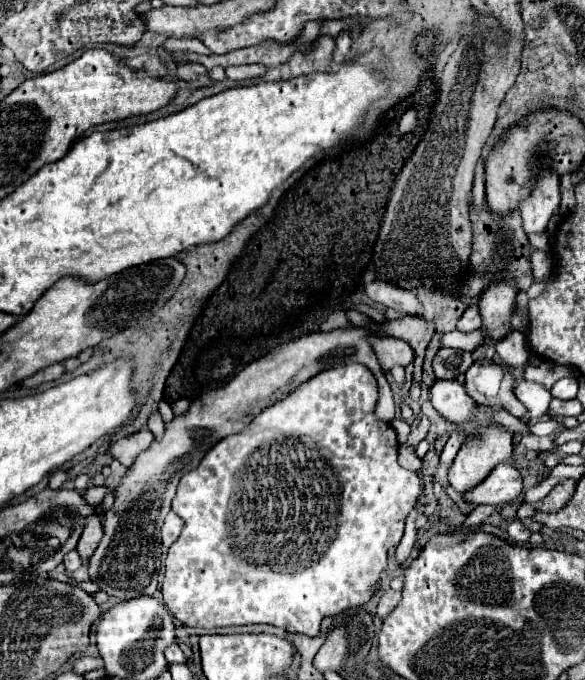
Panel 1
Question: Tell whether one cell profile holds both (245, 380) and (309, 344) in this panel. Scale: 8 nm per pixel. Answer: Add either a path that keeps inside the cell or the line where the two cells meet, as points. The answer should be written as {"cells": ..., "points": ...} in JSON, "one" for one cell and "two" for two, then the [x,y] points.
{"cells":"one","points":[[276,363]]}

